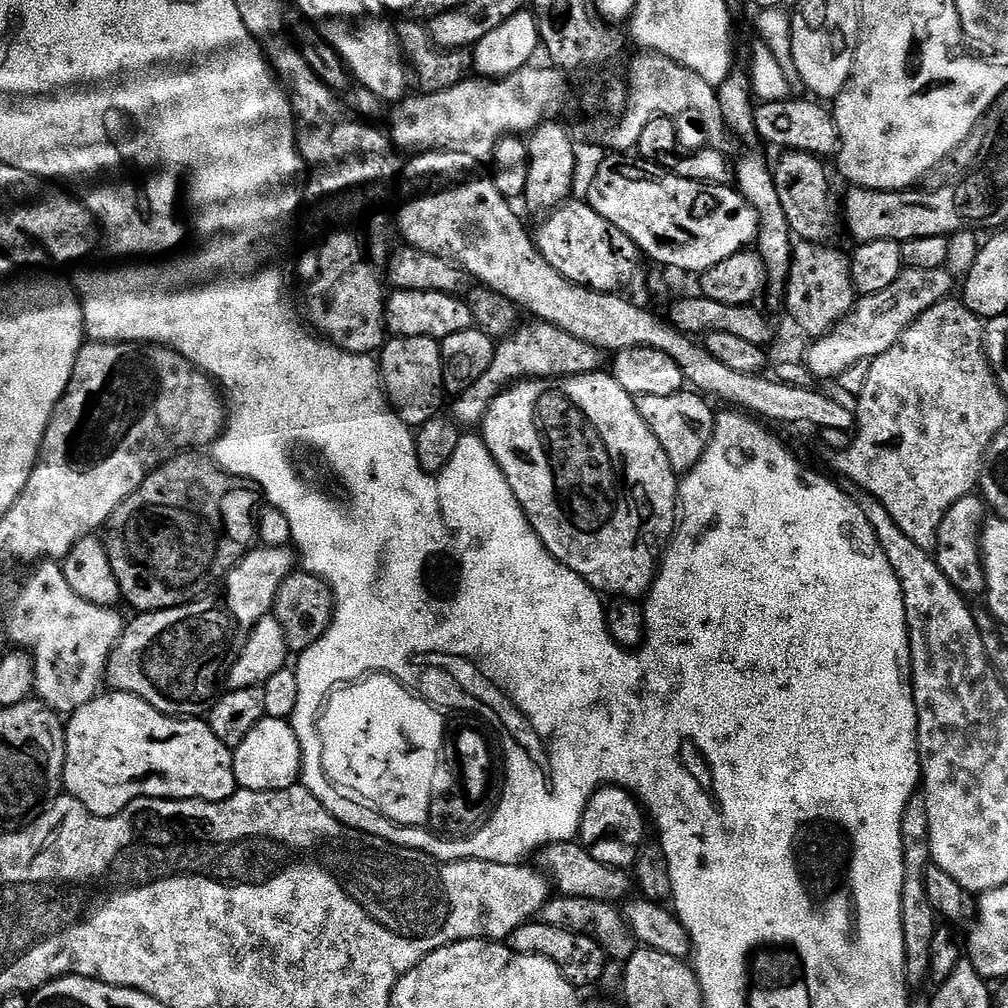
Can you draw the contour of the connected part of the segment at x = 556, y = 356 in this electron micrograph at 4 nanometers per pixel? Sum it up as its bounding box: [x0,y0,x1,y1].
[455,322,602,425]

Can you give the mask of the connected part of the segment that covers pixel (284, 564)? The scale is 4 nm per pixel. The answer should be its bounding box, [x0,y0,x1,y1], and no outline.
[208,546,294,632]

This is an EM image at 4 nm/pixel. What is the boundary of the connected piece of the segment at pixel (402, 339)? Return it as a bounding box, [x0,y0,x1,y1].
[378,336,446,426]

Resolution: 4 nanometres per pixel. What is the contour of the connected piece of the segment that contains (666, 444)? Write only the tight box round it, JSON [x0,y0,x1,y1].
[635,390,715,474]

